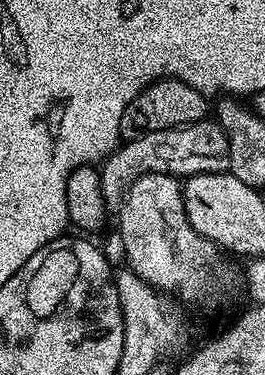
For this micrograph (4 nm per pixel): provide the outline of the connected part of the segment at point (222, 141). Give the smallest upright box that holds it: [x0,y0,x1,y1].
[100,117,229,209]

